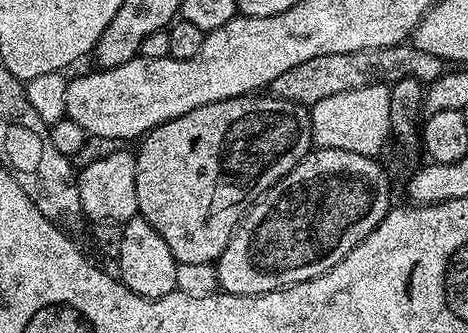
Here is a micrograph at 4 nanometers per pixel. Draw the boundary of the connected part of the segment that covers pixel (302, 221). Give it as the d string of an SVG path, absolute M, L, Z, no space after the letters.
M318 147L312 148L311 152L301 159L301 163L297 163L297 167L293 167L293 171L289 171L289 175L285 175L277 184L264 191L251 204L251 208L244 213L243 220L235 228L235 233L229 239L225 251L219 256L219 260L214 262L213 266L218 281L218 288L222 292L232 293L233 295L261 295L269 291L284 289L286 285L296 285L302 281L319 277L323 273L328 273L337 263L341 263L341 259L345 259L345 255L349 255L349 251L353 251L353 247L361 244L378 227L381 219L385 219L388 211L393 208L393 200L391 201L391 181L387 178L386 171L378 165L379 163L374 157L357 155L353 151L337 151L336 149L321 149Z

